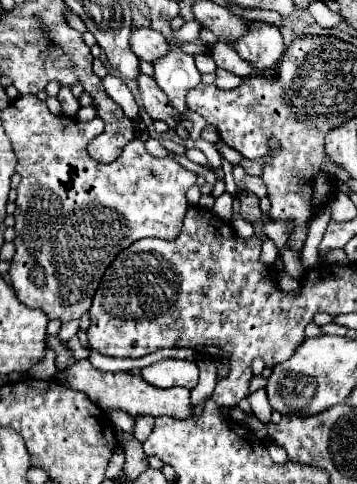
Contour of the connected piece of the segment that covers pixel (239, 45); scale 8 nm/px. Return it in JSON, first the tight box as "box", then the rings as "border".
{"box":[233,22,285,70],"border":[[[251,22],[251,32],[239,38],[233,48],[255,70],[269,70],[281,60],[285,44],[281,32],[275,26],[265,22]]]}

